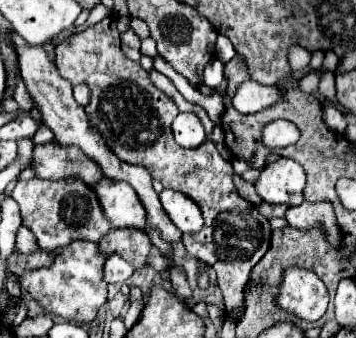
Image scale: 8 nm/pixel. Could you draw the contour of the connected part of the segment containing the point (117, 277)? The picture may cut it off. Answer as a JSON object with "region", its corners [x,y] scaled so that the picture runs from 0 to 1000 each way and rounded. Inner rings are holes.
{"region":[[[317,754],[317,760],[306,760],[301,772],[295,772],[295,790],[289,790],[289,831],[295,837],[346,837],[346,831],[357,831],[368,814],[374,814],[374,790],[368,784],[357,784],[357,772],[346,772],[346,766],[334,766],[329,754]]]}

